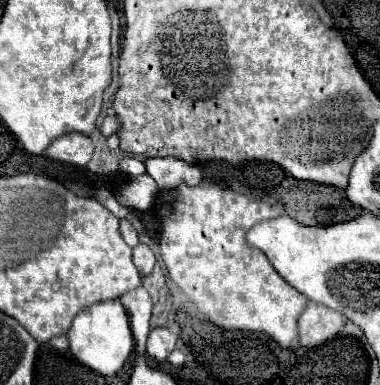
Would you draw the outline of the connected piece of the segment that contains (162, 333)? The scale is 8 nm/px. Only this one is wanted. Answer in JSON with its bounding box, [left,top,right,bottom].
[146,328,178,362]

